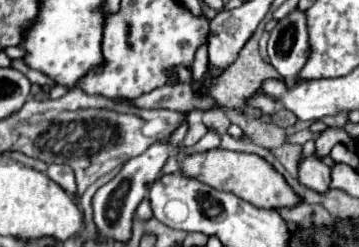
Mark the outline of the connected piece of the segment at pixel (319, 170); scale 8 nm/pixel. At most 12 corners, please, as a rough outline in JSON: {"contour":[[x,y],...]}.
{"contour":[[299,161],[299,181],[315,193],[331,189],[331,167]]}

